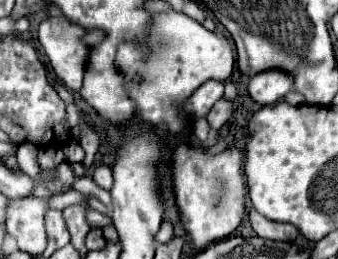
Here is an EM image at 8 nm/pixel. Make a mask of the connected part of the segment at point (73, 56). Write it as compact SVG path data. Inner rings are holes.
M45 17L39 27L39 43L49 63L69 91L79 91L89 47L81 43L85 29L75 27L65 17Z

